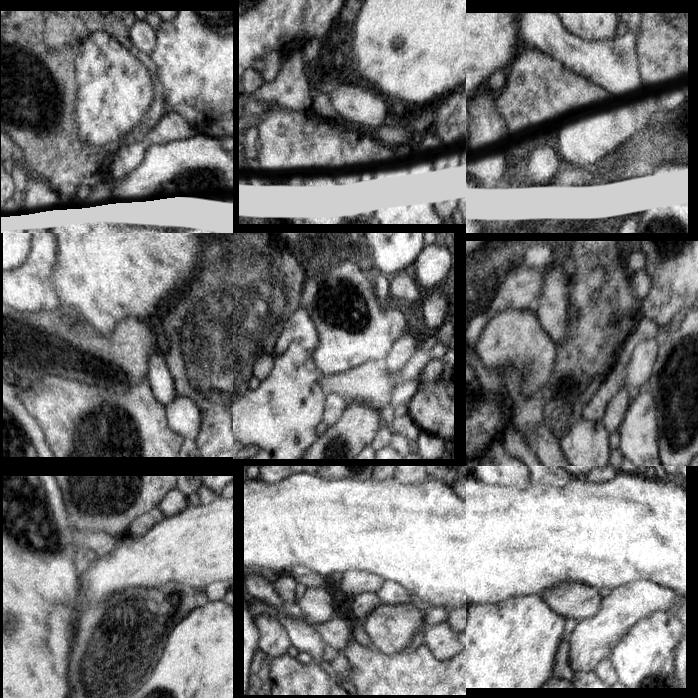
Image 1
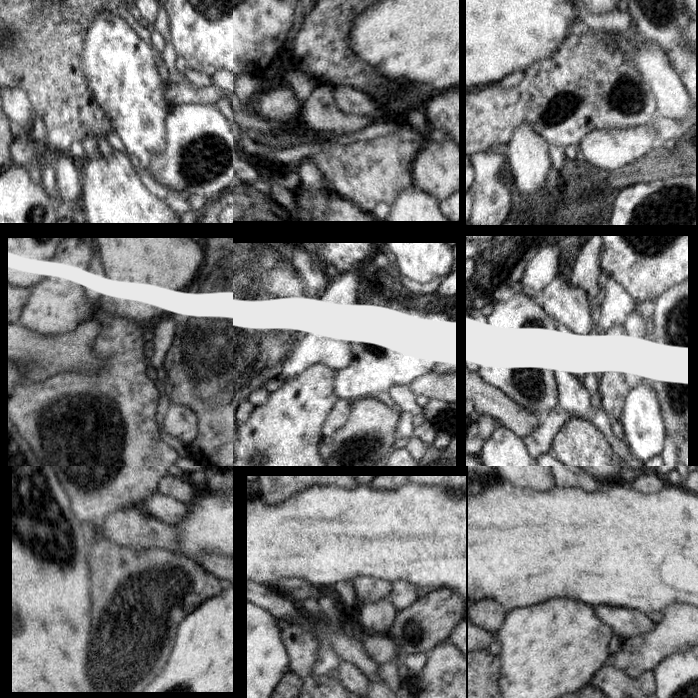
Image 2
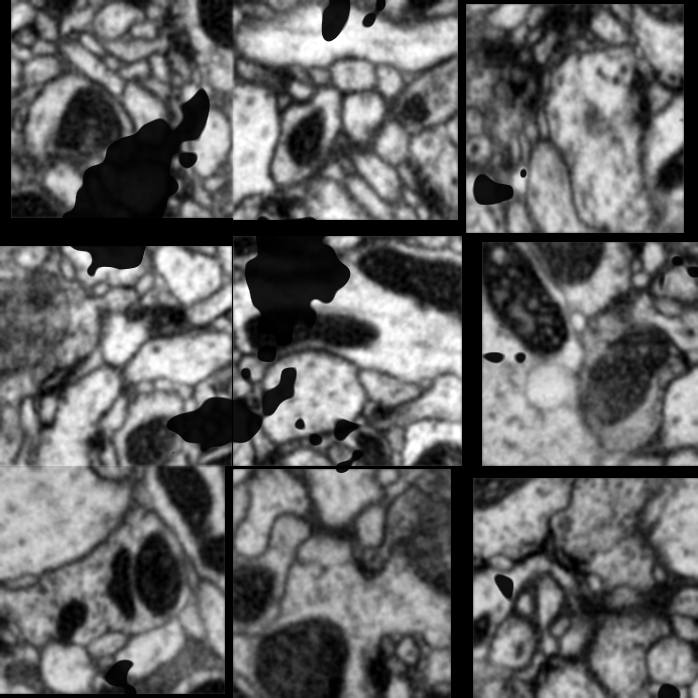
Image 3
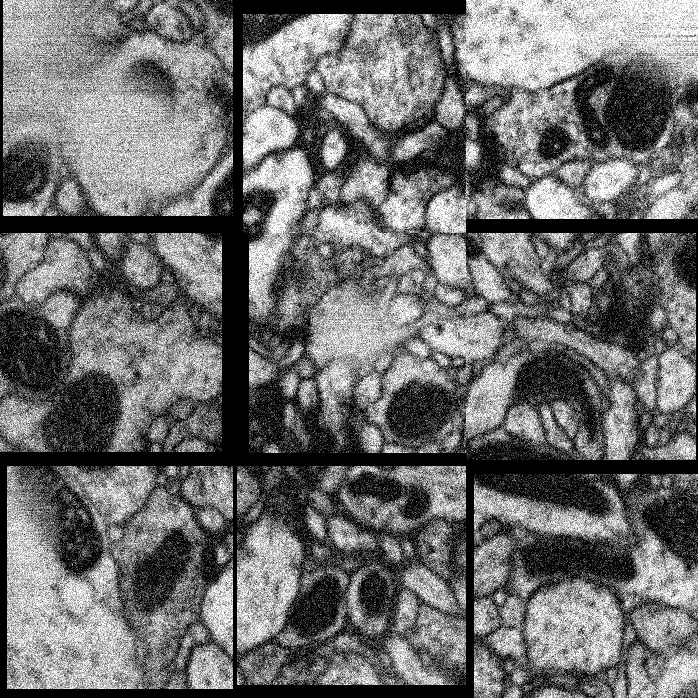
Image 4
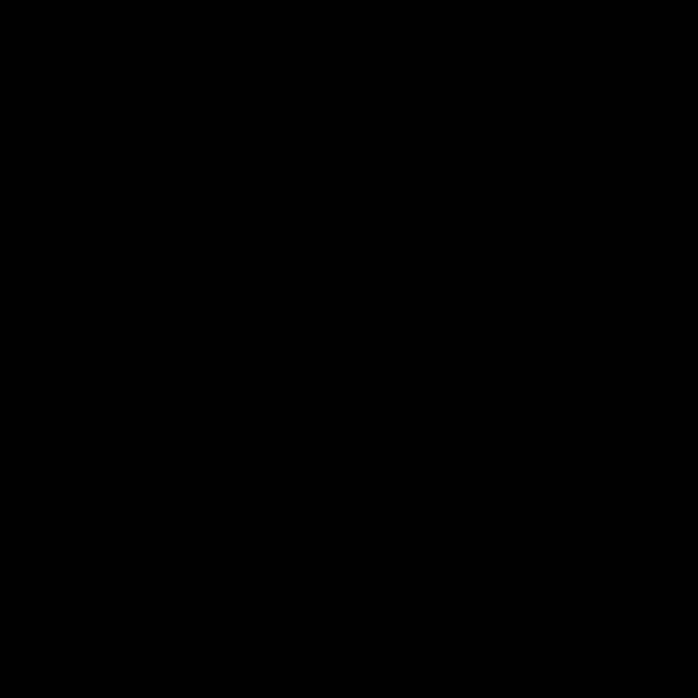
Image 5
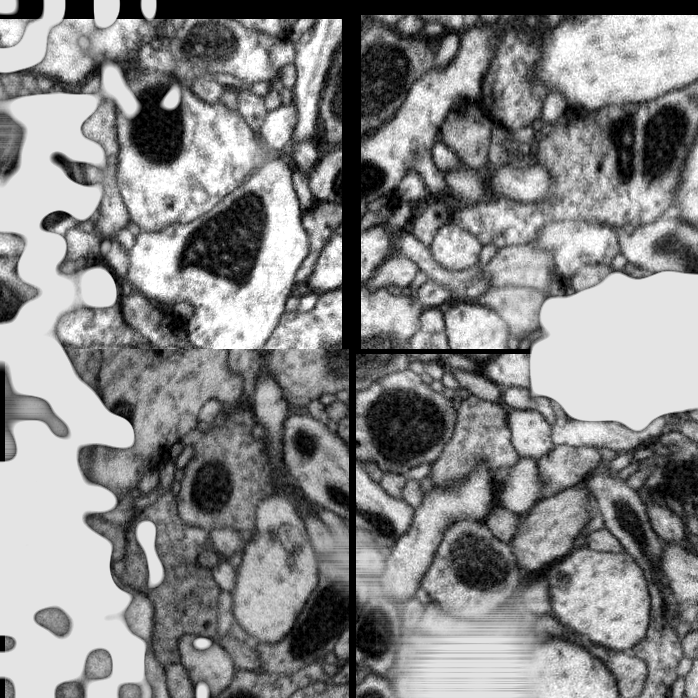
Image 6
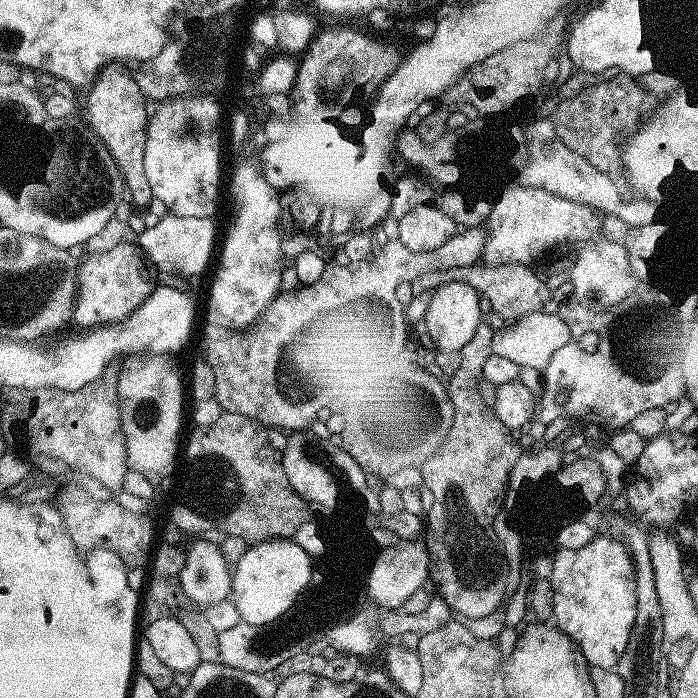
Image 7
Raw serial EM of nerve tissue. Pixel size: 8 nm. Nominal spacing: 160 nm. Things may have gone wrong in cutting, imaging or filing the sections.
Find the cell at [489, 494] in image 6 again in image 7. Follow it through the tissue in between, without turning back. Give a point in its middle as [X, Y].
[399, 574]

